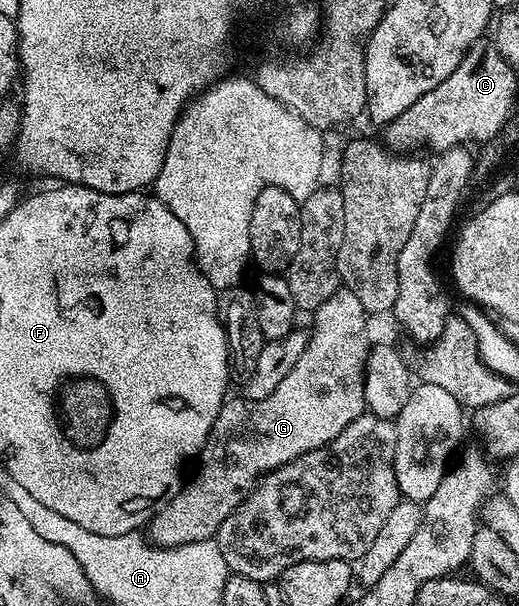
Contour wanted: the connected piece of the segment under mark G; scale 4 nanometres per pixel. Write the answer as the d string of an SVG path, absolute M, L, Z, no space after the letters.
M347 289L333 293L311 316L312 327L306 349L294 361L294 369L282 377L278 389L265 399L229 398L221 407L214 425L210 429L208 439L200 449L195 460L196 472L187 476L180 492L157 511L156 516L146 525L146 535L157 547L177 547L187 543L209 541L216 531L234 513L234 509L252 492L257 481L267 471L289 463L294 457L308 453L318 447L324 447L366 411L364 405L364 366L368 360L370 342L368 343L368 319L362 313L358 297Z

